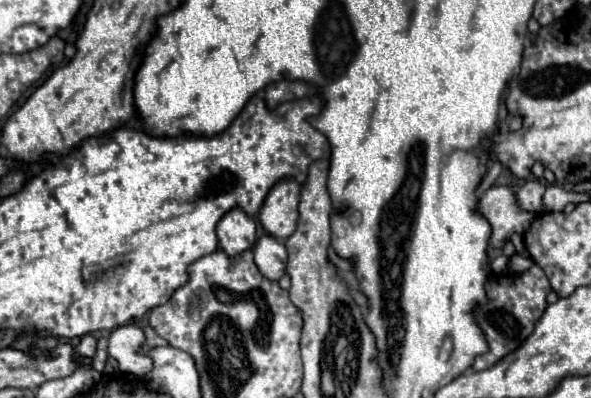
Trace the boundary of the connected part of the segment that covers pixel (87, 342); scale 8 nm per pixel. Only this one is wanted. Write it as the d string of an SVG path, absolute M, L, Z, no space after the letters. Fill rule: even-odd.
M86 335L86 337L82 337L80 345L76 347L74 359L78 359L78 357L94 357L94 353L96 353L96 339L92 335Z

